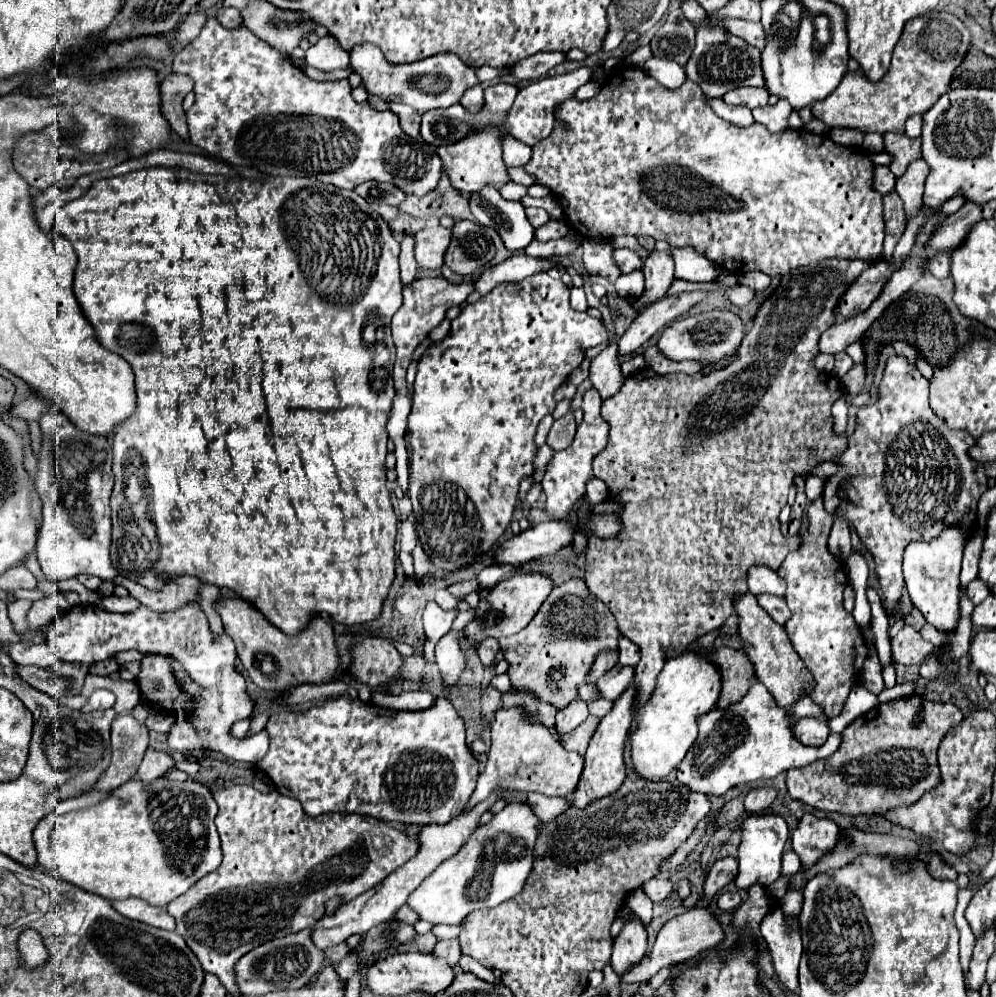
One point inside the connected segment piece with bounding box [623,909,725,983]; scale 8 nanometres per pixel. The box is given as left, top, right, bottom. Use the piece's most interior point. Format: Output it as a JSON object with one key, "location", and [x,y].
{"location":[685,936]}

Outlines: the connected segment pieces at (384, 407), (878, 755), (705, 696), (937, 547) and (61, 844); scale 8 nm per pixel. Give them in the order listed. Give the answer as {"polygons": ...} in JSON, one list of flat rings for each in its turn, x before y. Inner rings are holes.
{"polygons":[[[151,167,151,169,139,169,139,171,131,171,127,175,121,177,113,177,113,179,99,179,91,185,91,189,71,201,65,203,55,217,55,231,59,231,63,237,67,237,77,253,77,267,75,267,75,279,73,279,73,293,81,305,81,311,85,315,85,319,91,323,91,327,95,327,95,337,97,341,107,347,109,351,121,355,123,359,129,361,129,365,133,367,135,373,135,387,137,387,137,411,135,415,129,419,129,423,125,427,115,429,113,435,113,475,115,475,115,487,113,487,113,495,111,495,111,523,113,523,113,543,111,543,111,559,113,559,113,567,117,567,119,575,143,585,145,589,151,591,161,591,171,579,181,577,181,575,191,575,197,577,201,583,211,583,223,589,233,591,239,599,251,603,253,607,257,607,257,611,261,611,265,615,265,619,269,619,269,623,273,623,273,627,277,627,279,631,283,631,285,635,297,635,301,633,307,623,311,623,311,619,315,615,327,615,333,623,345,625,345,627,355,627,355,625,367,625,375,619,381,617,381,609,383,603,387,599,387,593,391,589,391,583,395,579,395,535,397,535,397,517,393,513,393,505,391,505,391,497,389,491,385,487,387,479,385,479,385,455,387,455,387,431,385,431,385,423,387,423,387,415,391,409,391,401,395,395,393,389,393,363,395,363,395,345,391,339,391,317,393,313,397,313,397,309,403,303,401,297,401,281,399,281,399,243,393,239,387,223,381,219,381,215,365,201,361,199,355,191,345,191,345,189,337,189,333,185,321,185,315,179,299,179,299,177,269,177,269,181,261,183,261,181,249,181,249,179,225,179,225,177,211,177,211,175,201,175,201,173,189,173,183,169,165,169,165,167],[125,507,133,507,135,513,135,525,139,527,139,531,133,527,133,523,129,525,129,529,123,529,125,523],[171,509,179,509,183,511,183,521,181,523,173,523,171,521]],[[917,695,881,703,877,709,857,717,841,733,843,741,831,757,813,761,799,769,789,769,787,791,791,799,803,801,815,809,847,815,877,815,895,809,901,803,911,805,925,791,937,787,939,741,961,719,963,713,953,703,933,703],[919,707,923,707,921,723,913,727,911,721]],[[689,649,665,661,665,667,657,677,653,697,641,709,639,727,631,735,633,767,639,777,665,777,681,763,681,759,687,755,689,747,697,739,697,717,715,709,719,695,721,673,719,667,709,659,707,651]],[[947,527,931,543,913,541,903,555,903,577,911,603,923,613,929,625,947,635,955,633,959,623,959,571,965,541,961,527]],[[159,777,153,781,153,785,145,785,143,781,127,781,113,789,101,803,57,817,57,823,51,829,55,873,59,879,105,899,139,897,149,905,165,907,221,863,221,845,213,823,215,815,217,803,211,791,191,779,171,781]]]}

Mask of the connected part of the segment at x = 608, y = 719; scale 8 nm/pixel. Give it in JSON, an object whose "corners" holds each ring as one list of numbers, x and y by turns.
{"corners":[[633,685,625,691,625,695,621,695,621,699,615,701,611,713,607,713,595,735,591,737,591,743,587,747,587,753,585,753,585,767,583,767,583,773,581,773,581,779,577,783,577,791,573,793,573,807,581,809,581,807,587,807,589,803,595,803,597,799,603,799,605,795,611,795,615,793,621,783,625,781,625,765,623,765,623,745,625,745,625,739,627,739,627,729,629,729,629,721,633,717,633,697,635,697,635,689]]}

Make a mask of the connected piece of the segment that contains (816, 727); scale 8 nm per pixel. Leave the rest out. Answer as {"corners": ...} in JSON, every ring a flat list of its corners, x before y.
{"corners":[[791,719,791,731,793,731,793,737,797,737,801,743,815,745,815,747,823,745,829,735,827,723,817,719,797,719,797,721]]}

